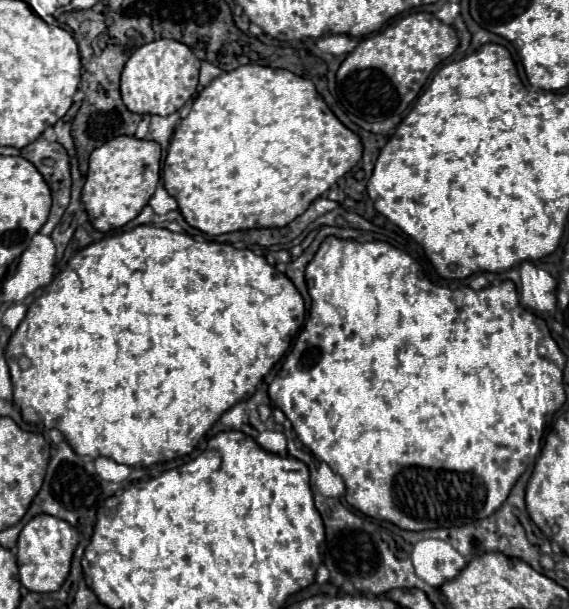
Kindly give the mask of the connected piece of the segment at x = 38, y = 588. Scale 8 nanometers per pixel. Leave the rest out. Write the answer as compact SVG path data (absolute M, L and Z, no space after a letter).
M36 515L32 517L24 529L18 535L18 569L20 569L20 581L28 591L36 593L50 593L58 591L68 577L72 553L78 545L78 531L66 523L64 519L52 517L52 515Z

